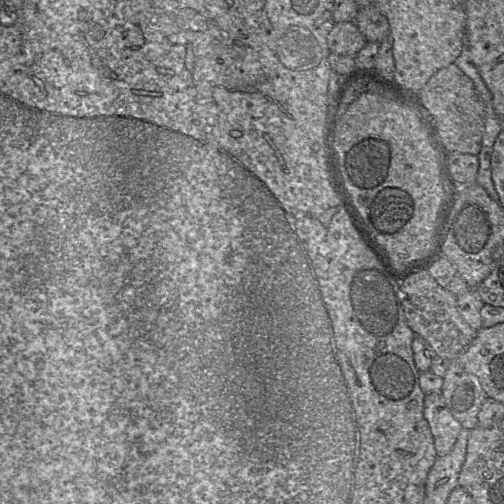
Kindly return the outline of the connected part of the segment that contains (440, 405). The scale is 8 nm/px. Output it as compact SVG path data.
M441 393L425 394L423 414L429 424L437 455L447 455L455 445L462 425L451 413Z

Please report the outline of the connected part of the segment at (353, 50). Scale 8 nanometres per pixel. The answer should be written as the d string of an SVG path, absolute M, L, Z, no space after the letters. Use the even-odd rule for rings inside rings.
M355 22L335 24L327 37L331 53L346 56L356 56L367 44Z

